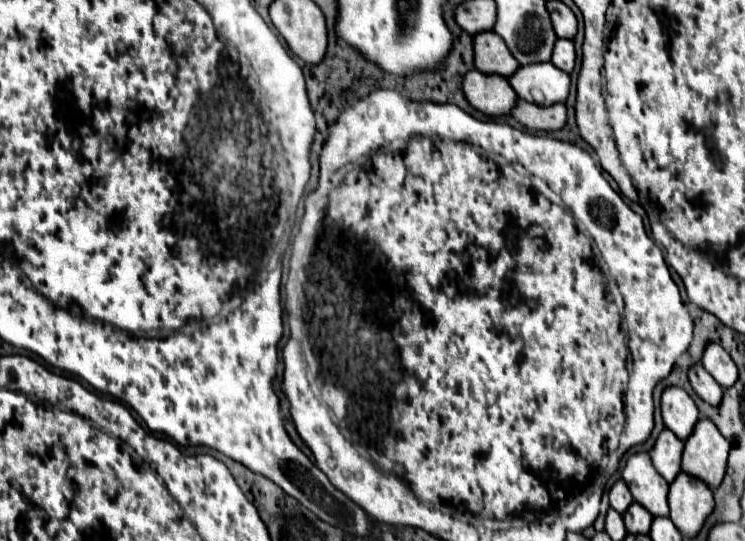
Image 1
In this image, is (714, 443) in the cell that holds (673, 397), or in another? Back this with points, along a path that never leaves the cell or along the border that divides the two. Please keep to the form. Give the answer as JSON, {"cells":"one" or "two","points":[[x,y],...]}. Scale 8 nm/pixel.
{"cells":"two","points":[[683,441],[686,441],[692,435],[692,432],[694,431],[694,428],[696,427],[696,424],[699,422],[699,420]]}

